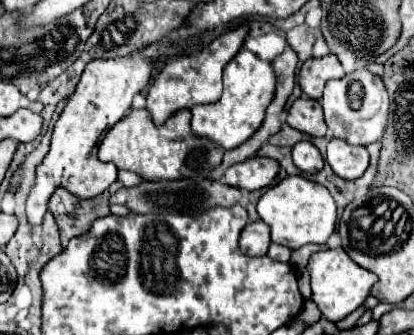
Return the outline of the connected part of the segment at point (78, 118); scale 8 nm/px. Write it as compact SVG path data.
M141 53L123 59L95 59L85 67L75 93L55 123L51 149L35 169L35 185L27 197L27 219L33 227L41 223L49 197L57 187L75 193L79 199L93 199L117 179L119 169L113 163L101 163L97 159L97 143L105 131L131 111L133 97L151 81L151 69L153 65Z

